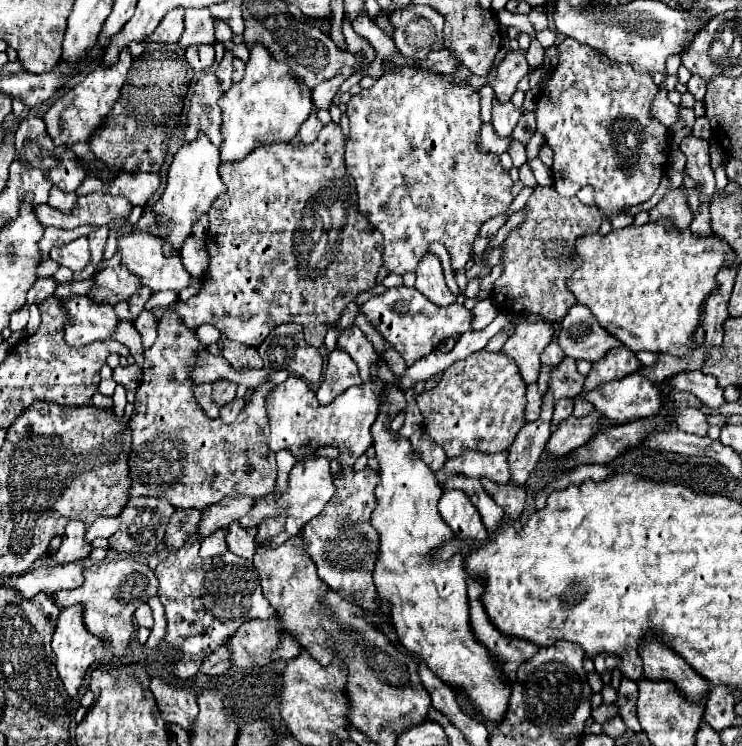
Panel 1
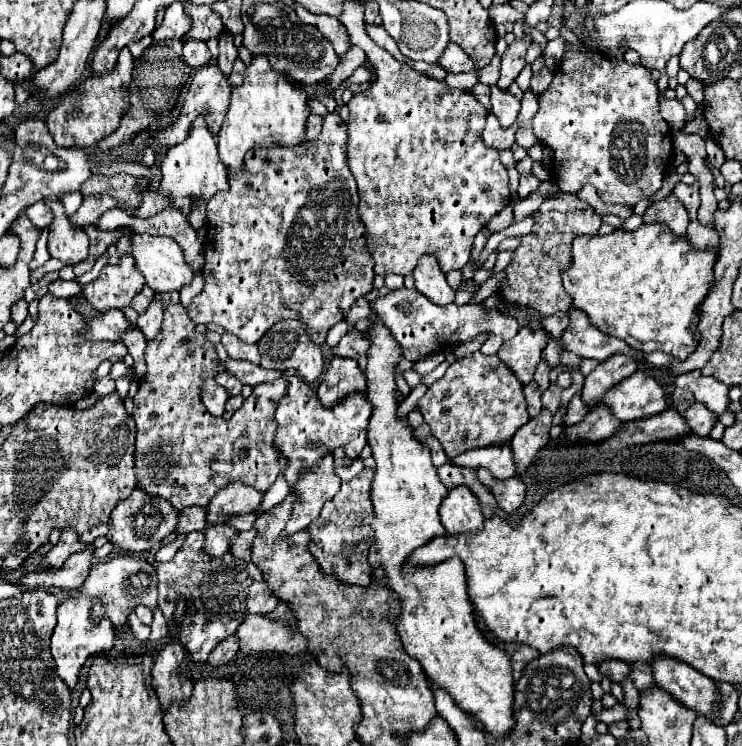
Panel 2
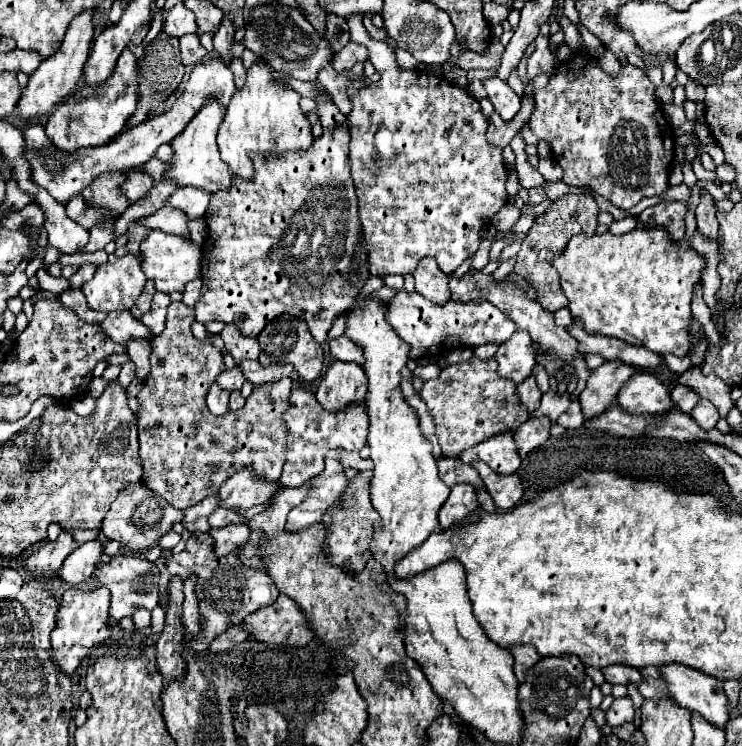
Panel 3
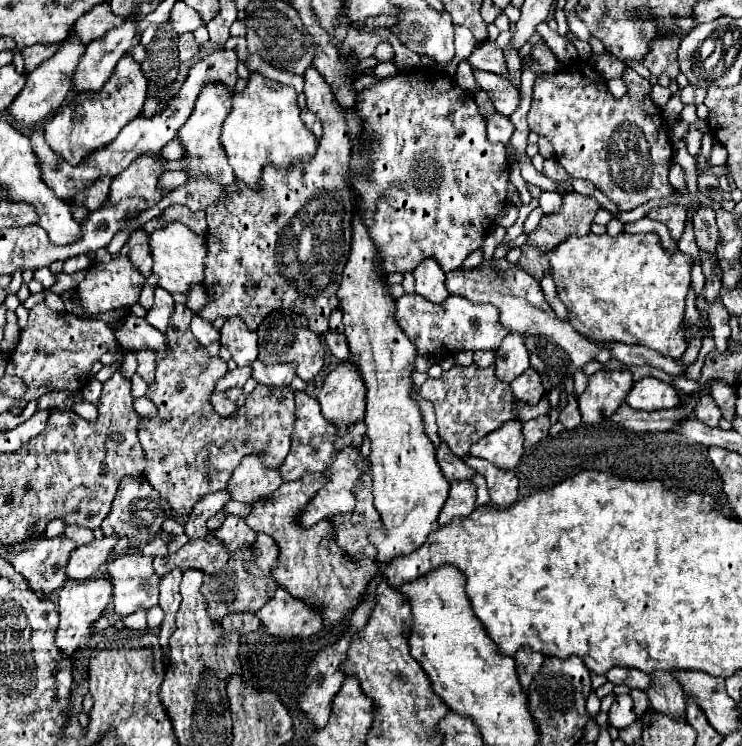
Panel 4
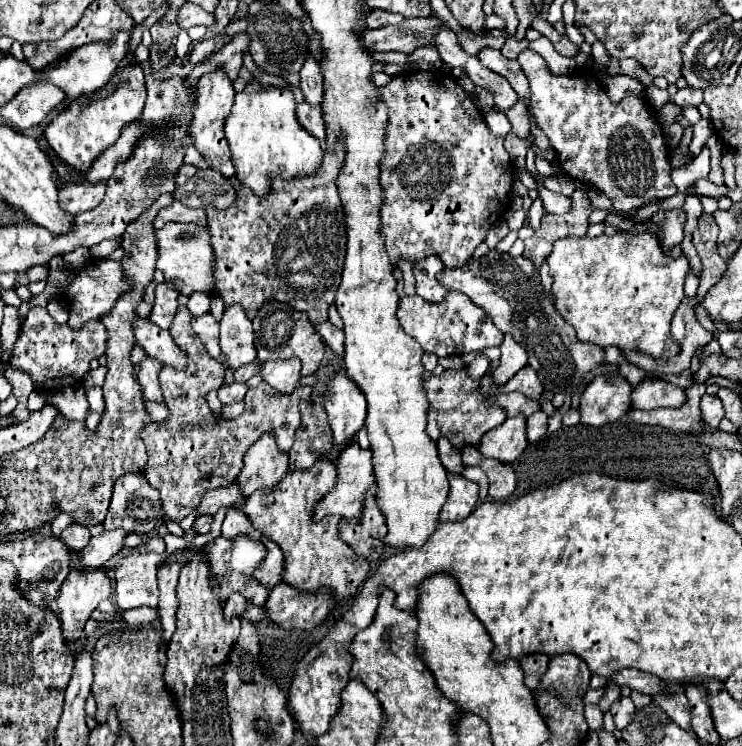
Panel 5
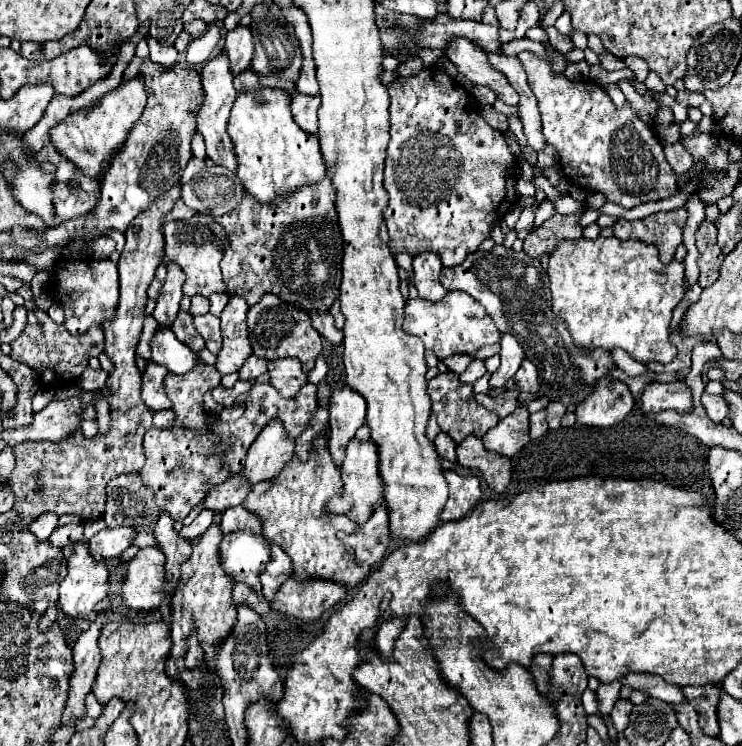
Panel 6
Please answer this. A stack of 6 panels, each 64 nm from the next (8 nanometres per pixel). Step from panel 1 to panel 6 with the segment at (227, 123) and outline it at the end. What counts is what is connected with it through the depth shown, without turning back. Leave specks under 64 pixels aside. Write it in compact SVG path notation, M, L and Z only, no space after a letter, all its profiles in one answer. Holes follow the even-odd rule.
M262 88L260 92L240 92L230 114L228 134L236 146L236 174L244 188L262 204L284 200L296 188L318 184L326 178L316 134L308 134L296 126L290 112L290 94L284 90Z

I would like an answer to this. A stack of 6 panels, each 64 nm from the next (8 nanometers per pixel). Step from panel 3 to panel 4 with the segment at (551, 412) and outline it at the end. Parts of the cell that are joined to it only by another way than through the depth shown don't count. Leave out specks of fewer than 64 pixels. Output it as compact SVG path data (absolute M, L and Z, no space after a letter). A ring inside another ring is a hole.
M546 396L540 400L540 404L534 404L534 406L532 406L532 404L524 404L522 400L514 400L514 412L516 412L516 416L518 416L522 422L526 422L526 420L530 420L530 418L548 414L548 412L550 412L550 404L548 404L548 398L546 398Z

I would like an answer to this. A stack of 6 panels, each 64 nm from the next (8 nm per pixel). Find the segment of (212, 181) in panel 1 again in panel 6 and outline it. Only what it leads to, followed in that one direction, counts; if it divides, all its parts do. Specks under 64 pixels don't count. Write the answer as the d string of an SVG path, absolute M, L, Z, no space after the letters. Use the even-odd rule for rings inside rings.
M220 50L212 60L204 62L200 74L202 74L202 88L204 88L206 100L202 104L202 110L198 112L198 132L204 136L208 158L214 160L218 166L224 166L228 170L236 170L236 150L232 148L232 138L228 138L226 126L228 126L230 110L234 106L238 92L234 88L234 76L232 76L226 52Z

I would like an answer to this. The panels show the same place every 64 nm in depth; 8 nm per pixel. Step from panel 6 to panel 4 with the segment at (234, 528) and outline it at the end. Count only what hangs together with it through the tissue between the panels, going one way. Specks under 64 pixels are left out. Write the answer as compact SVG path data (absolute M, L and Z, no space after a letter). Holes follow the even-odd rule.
M228 514L224 524L218 528L216 538L220 538L230 550L242 548L242 546L250 546L256 540L256 532L252 528L248 528L248 524L244 522L244 518Z

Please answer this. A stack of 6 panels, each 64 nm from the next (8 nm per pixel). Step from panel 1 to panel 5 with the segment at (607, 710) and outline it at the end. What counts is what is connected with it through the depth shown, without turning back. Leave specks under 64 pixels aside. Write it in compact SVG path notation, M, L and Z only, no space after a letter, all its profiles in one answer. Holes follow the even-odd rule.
M620 698L618 702L614 702L612 704L612 716L614 716L614 724L616 724L616 728L618 730L624 730L628 724L630 724L630 720L632 720L632 716L634 716L634 704L632 704L632 700L630 698Z

